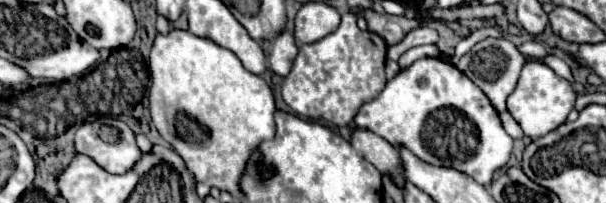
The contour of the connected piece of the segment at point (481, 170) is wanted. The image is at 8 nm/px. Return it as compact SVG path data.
M421 58L413 62L409 68L403 68L391 78L383 92L373 98L371 102L365 102L353 122L359 128L367 128L381 138L385 138L393 146L407 146L415 156L421 160L435 164L435 166L449 166L459 172L469 174L477 184L487 186L493 180L493 174L503 168L511 156L513 138L505 132L499 112L493 108L489 98L483 94L483 90L465 76L457 66L453 66L449 60L443 58Z

